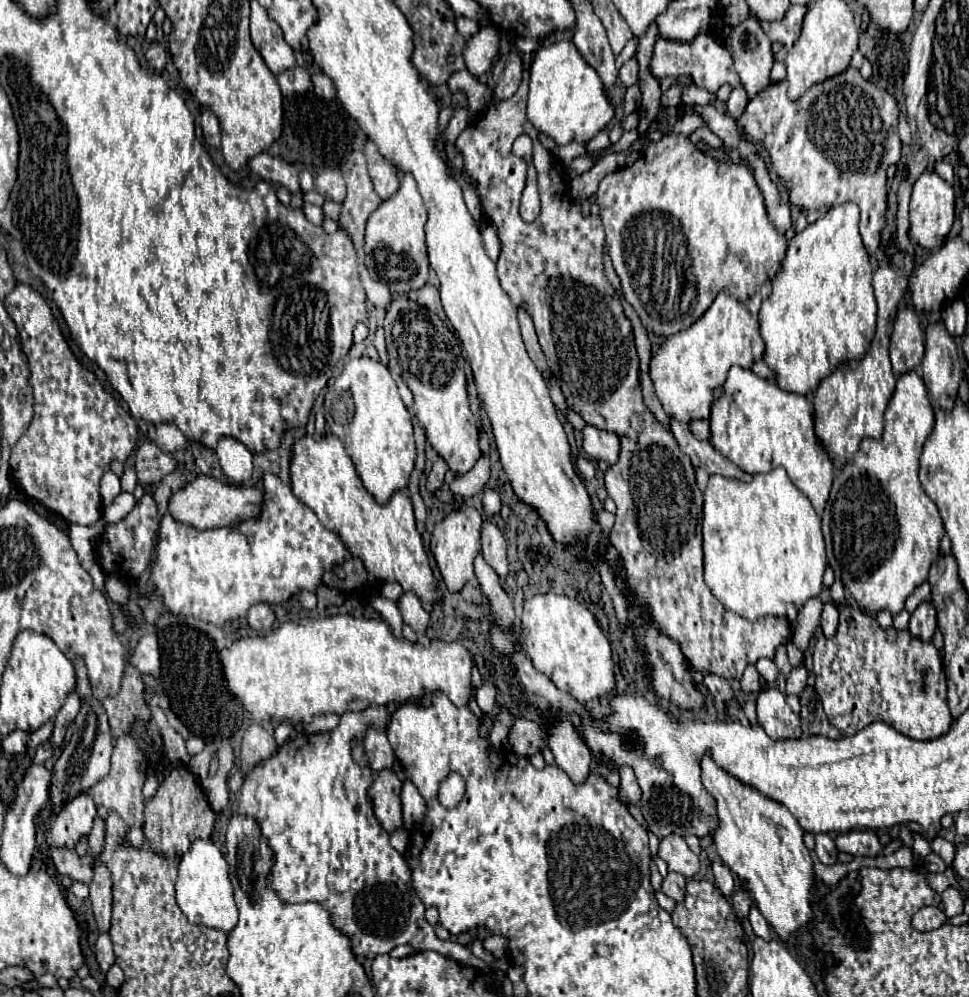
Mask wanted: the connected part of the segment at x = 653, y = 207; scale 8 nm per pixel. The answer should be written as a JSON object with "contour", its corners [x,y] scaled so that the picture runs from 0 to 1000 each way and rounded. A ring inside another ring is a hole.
{"contour":[[[688,135],[672,143],[651,168],[628,174],[618,186],[616,206],[626,234],[628,258],[641,280],[643,296],[668,332],[682,338],[715,326],[746,290],[754,290],[752,294],[759,300],[773,304],[777,294],[801,276],[812,251],[810,236],[802,234],[792,220],[787,196],[781,190],[777,172],[771,165],[752,165],[725,155],[705,135]],[[680,228],[688,232],[684,270],[680,270]]]}

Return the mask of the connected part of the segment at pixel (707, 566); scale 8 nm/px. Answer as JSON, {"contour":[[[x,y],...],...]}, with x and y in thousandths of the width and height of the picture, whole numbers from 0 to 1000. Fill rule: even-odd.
{"contour":[[[802,468],[796,474],[779,476],[775,484],[734,476],[728,490],[723,527],[728,585],[748,611],[754,611],[769,621],[777,621],[777,617],[810,617],[820,621],[825,611],[837,599],[847,595],[849,573],[853,569],[847,521],[841,515],[837,503],[816,484],[808,468]]]}

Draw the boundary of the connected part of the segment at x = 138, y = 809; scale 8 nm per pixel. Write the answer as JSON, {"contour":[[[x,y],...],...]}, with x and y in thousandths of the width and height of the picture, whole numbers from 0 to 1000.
{"contour":[[[129,737],[125,741],[121,741],[119,751],[117,751],[117,759],[115,759],[115,775],[110,775],[100,787],[96,787],[96,791],[92,791],[92,799],[104,799],[104,807],[119,813],[127,823],[137,823],[139,829],[148,827],[148,797],[146,797],[146,789],[150,785],[150,777],[143,773],[143,767],[150,763],[150,757],[146,753],[146,749],[139,745],[139,741],[135,737]]]}

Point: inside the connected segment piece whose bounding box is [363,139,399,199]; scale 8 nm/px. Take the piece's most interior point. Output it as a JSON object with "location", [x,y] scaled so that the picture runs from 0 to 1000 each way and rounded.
{"location":[397,176]}

